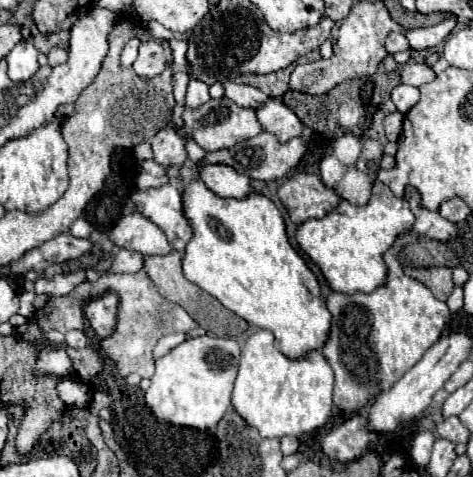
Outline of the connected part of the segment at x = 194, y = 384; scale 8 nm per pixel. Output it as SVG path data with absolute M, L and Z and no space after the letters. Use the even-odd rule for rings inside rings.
M197 336L187 338L169 354L155 360L155 374L145 392L145 404L159 422L207 430L219 424L231 406L233 382L237 376L239 344L231 338Z

